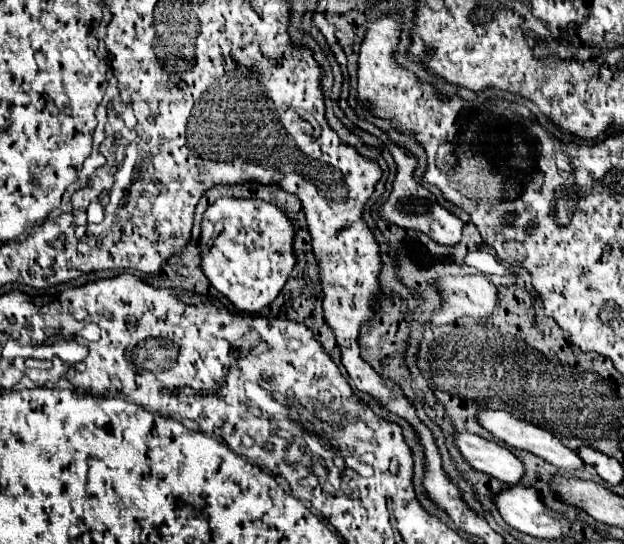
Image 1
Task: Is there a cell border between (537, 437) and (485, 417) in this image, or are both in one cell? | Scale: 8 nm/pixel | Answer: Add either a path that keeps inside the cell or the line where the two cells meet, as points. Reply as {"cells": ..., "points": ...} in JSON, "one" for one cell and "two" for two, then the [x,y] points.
{"cells":"one","points":[[512,428]]}

